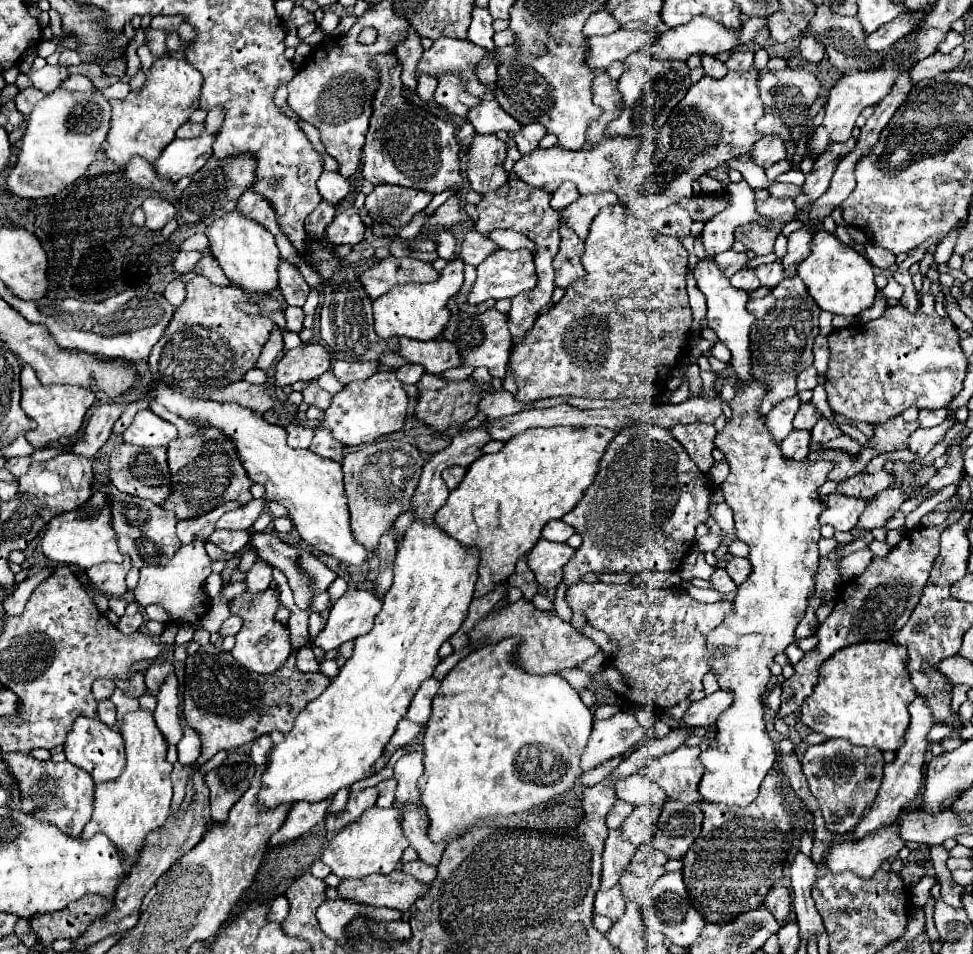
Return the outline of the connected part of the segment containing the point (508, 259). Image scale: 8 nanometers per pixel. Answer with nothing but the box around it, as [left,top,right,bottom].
[468,250,534,304]

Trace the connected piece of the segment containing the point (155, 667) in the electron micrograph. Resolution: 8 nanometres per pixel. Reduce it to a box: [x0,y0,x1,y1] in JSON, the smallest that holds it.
[146,662,174,696]

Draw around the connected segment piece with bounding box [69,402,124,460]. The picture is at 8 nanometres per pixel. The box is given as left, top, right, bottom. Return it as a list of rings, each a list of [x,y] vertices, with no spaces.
[[[118,402],[94,408],[92,418],[90,418],[86,430],[84,430],[82,440],[78,440],[69,452],[86,456],[88,460],[94,460],[96,452],[110,438],[114,422],[120,418],[122,412],[124,412],[124,404],[118,404]]]

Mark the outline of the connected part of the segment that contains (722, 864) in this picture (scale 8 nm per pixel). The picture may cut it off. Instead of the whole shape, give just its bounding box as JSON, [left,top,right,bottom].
[682,768,800,924]

